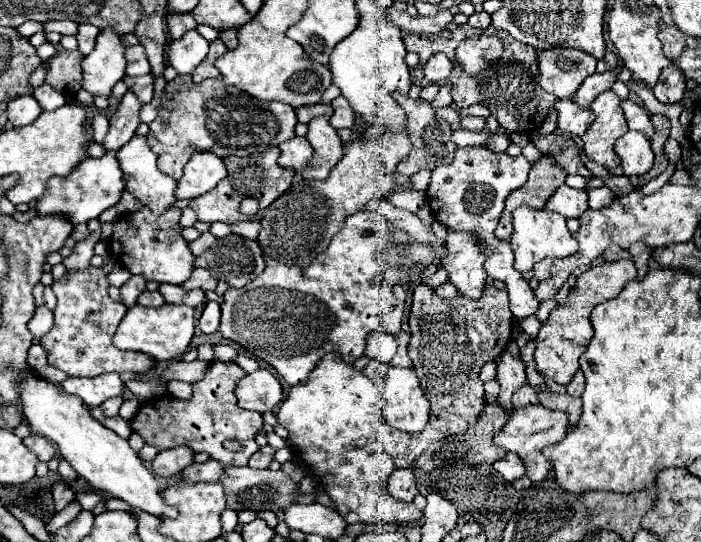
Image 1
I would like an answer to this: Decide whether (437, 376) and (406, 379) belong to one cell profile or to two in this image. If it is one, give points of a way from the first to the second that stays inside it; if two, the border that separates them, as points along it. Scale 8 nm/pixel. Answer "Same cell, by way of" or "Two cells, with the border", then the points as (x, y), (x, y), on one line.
Two cells, with the border (392, 427), (399, 432), (417, 433), (423, 431), (426, 423), (429, 421), (430, 404), (424, 395), (424, 390), (421, 388), (413, 367)

